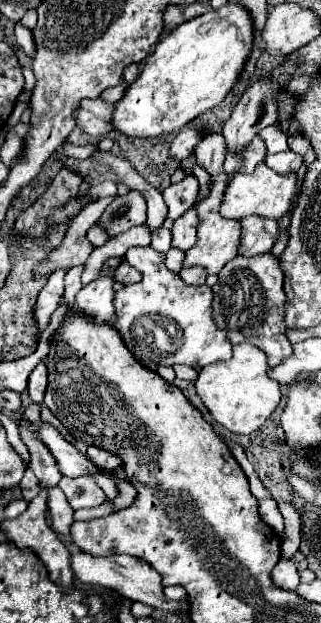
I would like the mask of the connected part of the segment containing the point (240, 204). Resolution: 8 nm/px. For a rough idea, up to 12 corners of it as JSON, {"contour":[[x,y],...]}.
{"contour":[[266,163],[236,173],[220,213],[280,219],[300,187],[296,171],[280,175]]}

